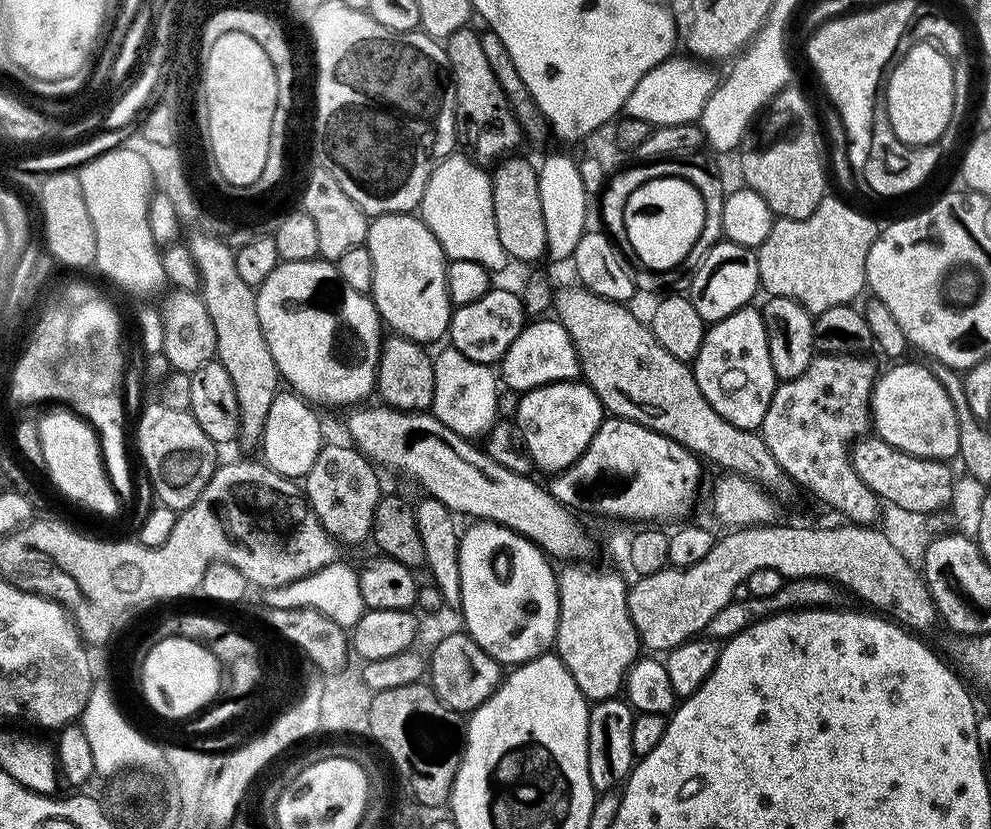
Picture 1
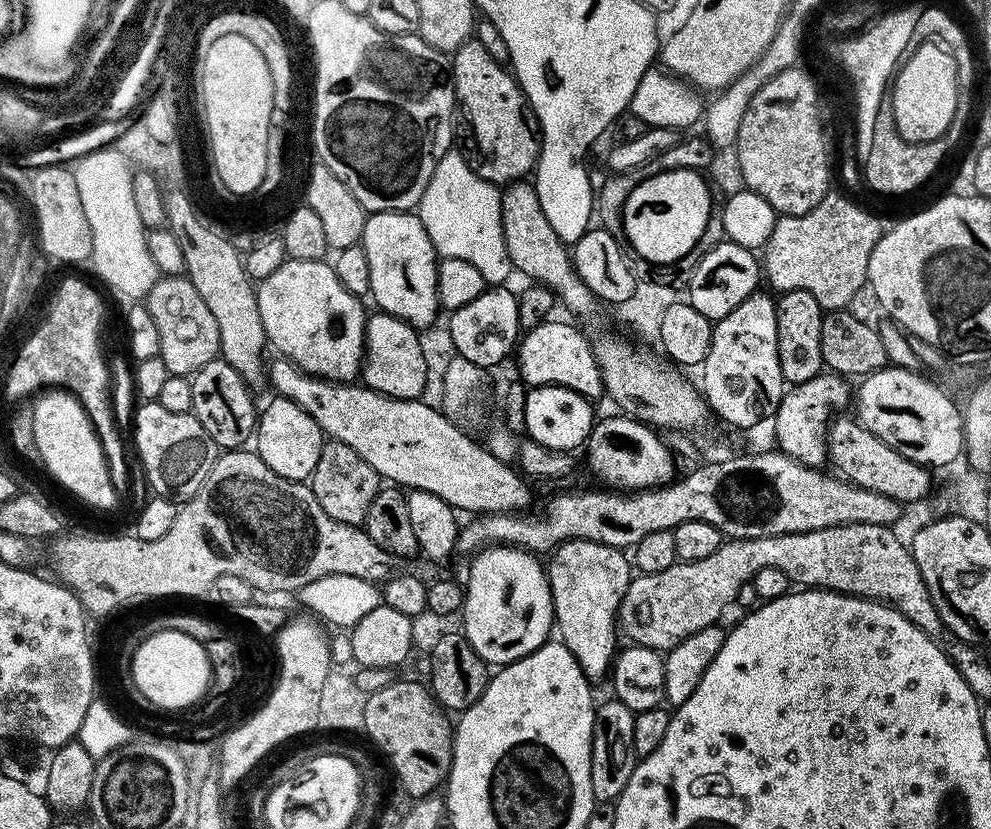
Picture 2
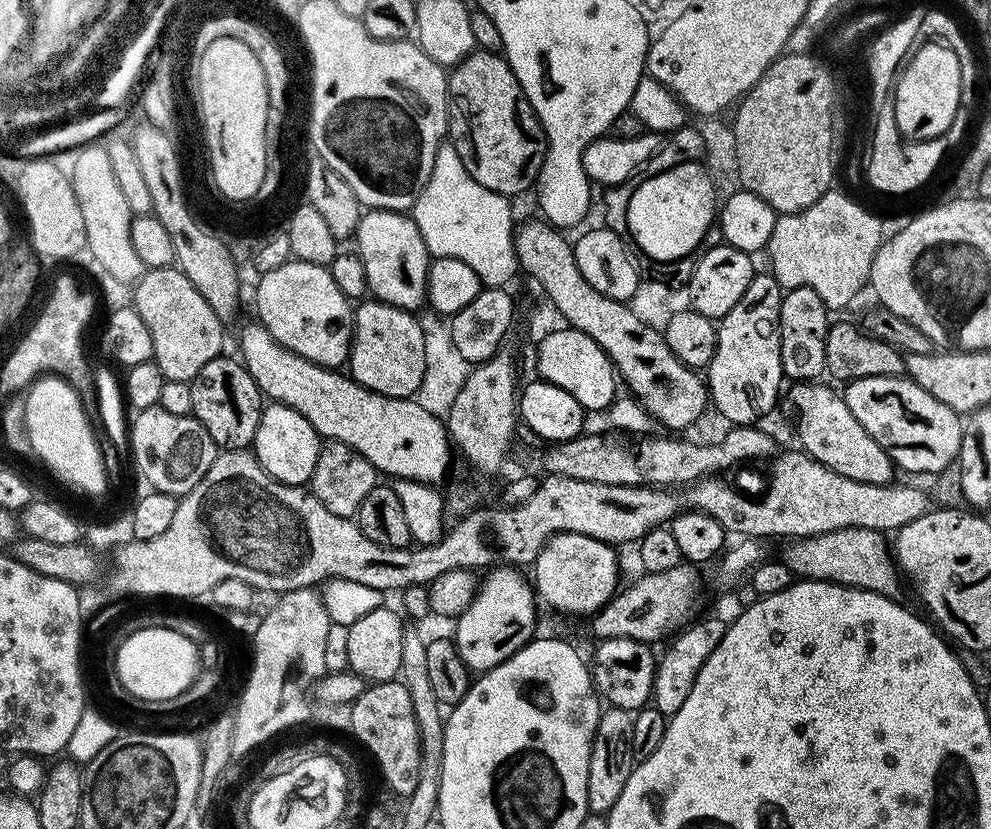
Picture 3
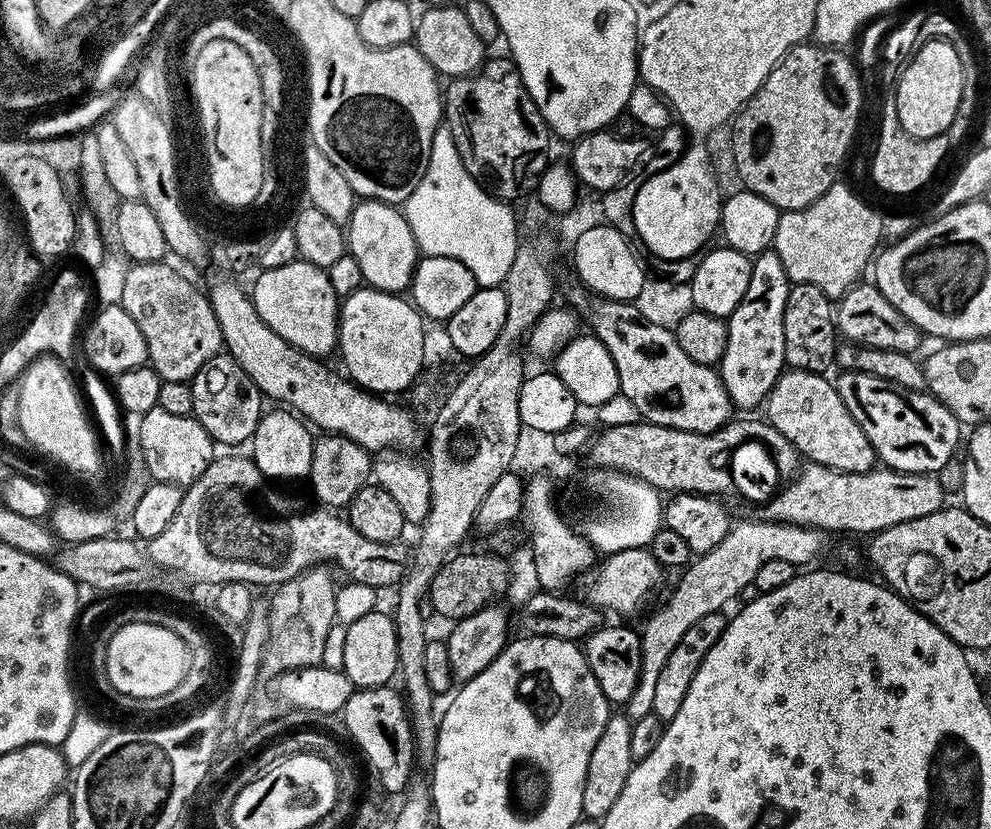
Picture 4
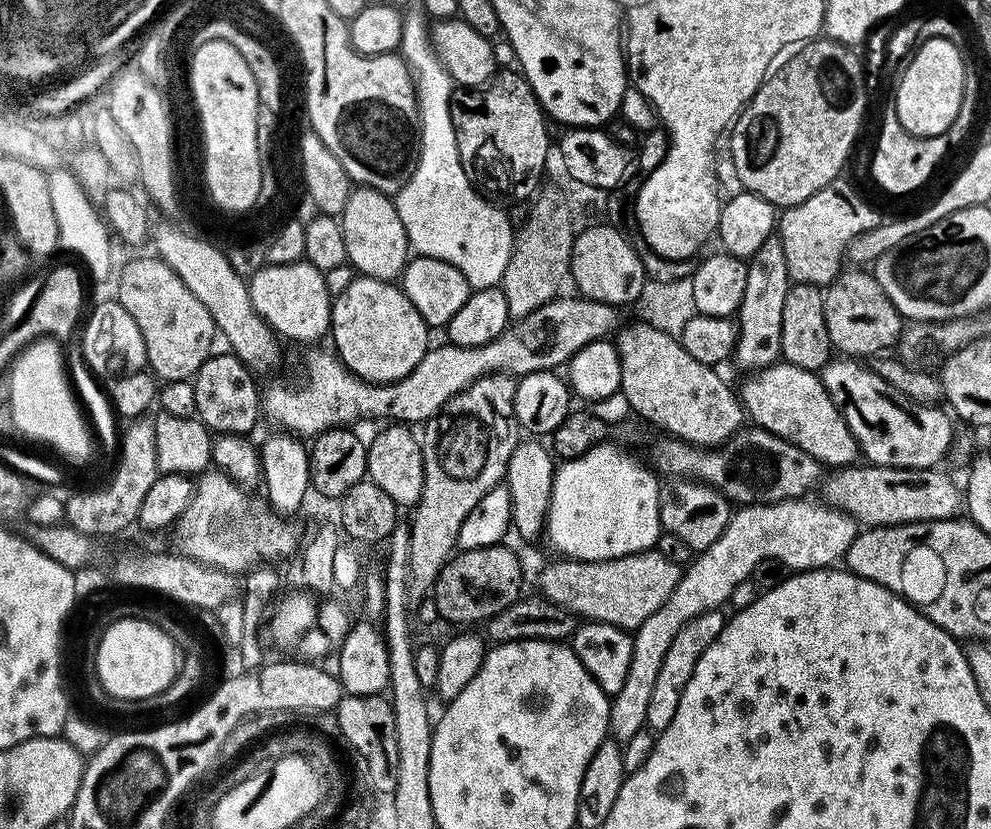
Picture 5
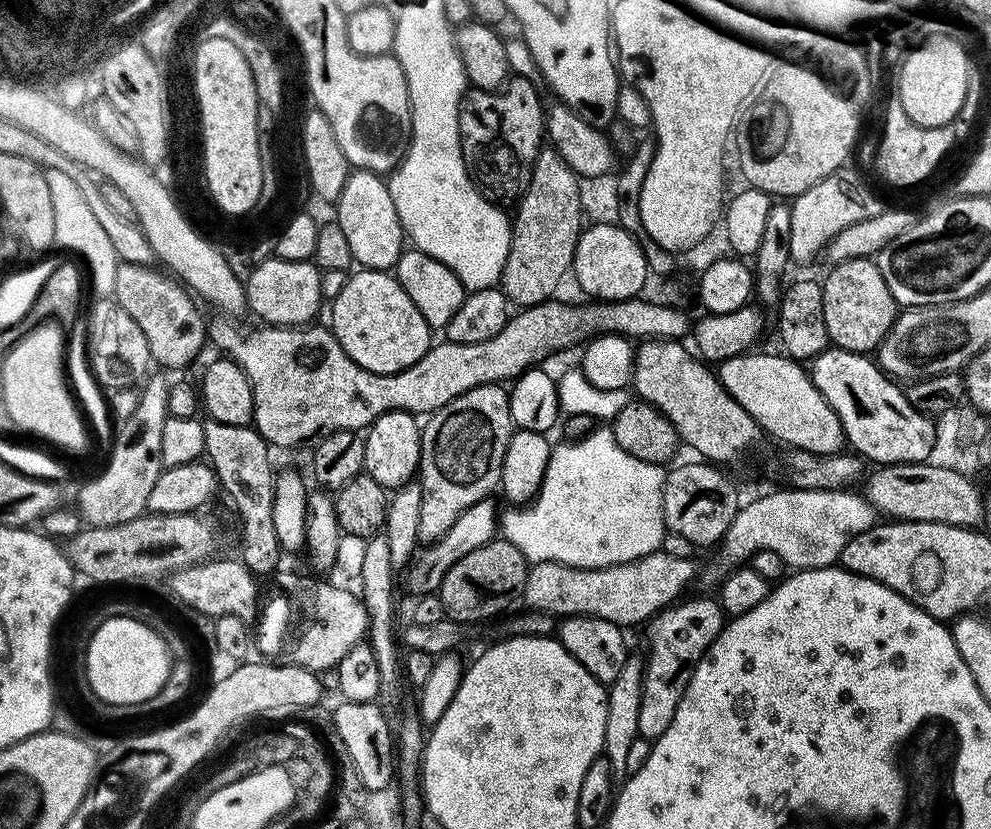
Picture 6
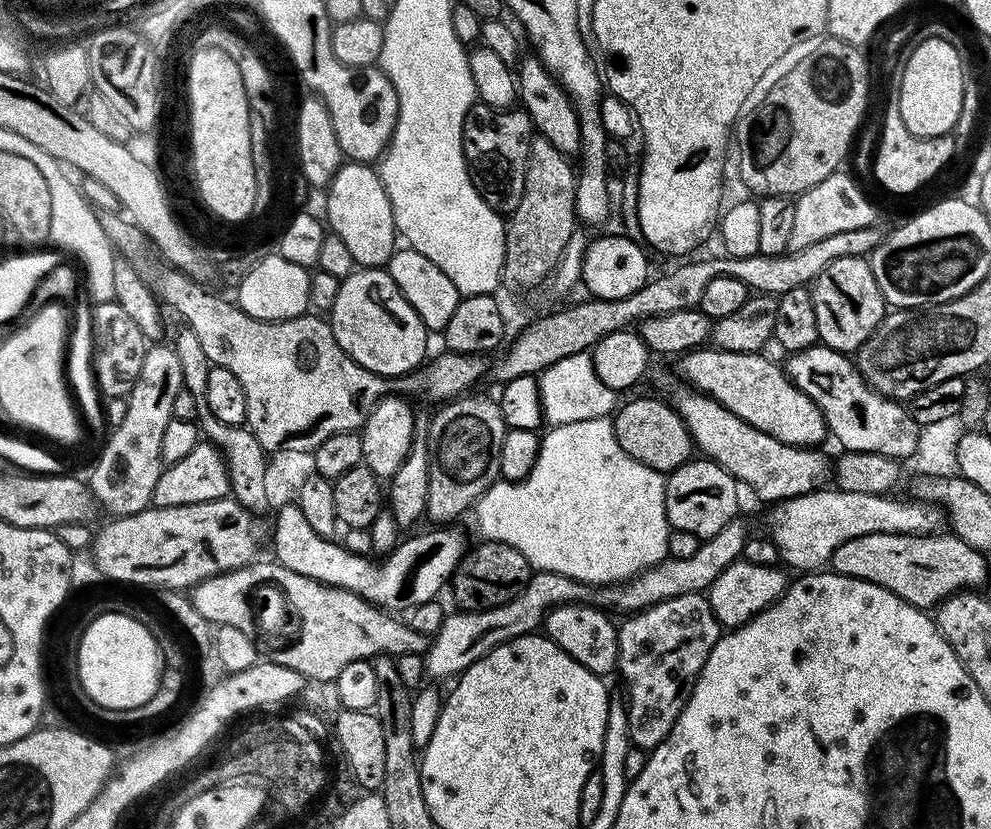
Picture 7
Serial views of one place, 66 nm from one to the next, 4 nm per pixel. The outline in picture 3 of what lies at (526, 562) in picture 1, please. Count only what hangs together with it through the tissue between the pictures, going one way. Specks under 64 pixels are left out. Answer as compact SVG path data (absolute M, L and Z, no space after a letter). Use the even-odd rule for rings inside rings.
M497 566L487 573L488 576L479 581L474 602L464 611L454 624L454 643L462 662L467 666L469 673L483 674L489 672L494 666L506 662L518 650L527 646L536 632L538 611L538 597L533 585L528 584L519 576L517 569L512 566Z

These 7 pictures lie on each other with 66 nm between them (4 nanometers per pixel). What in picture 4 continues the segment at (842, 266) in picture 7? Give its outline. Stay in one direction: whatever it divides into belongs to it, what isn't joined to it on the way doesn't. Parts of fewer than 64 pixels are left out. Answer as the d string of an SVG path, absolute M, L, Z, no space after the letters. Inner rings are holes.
M861 282L839 297L834 308L836 326L839 335L845 341L874 346L878 350L898 350L909 354L915 353L916 347L922 341L920 329L914 326L907 318L882 295L879 288L872 282Z

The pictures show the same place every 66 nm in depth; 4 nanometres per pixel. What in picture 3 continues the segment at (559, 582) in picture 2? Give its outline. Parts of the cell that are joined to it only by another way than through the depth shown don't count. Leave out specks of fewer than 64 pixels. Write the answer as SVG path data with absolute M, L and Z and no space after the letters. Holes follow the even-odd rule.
M556 533L544 543L534 565L534 591L537 597L552 607L549 609L560 614L581 612L585 618L595 616L600 609L606 607L622 584L620 560L616 552L613 545L604 544L589 535Z

